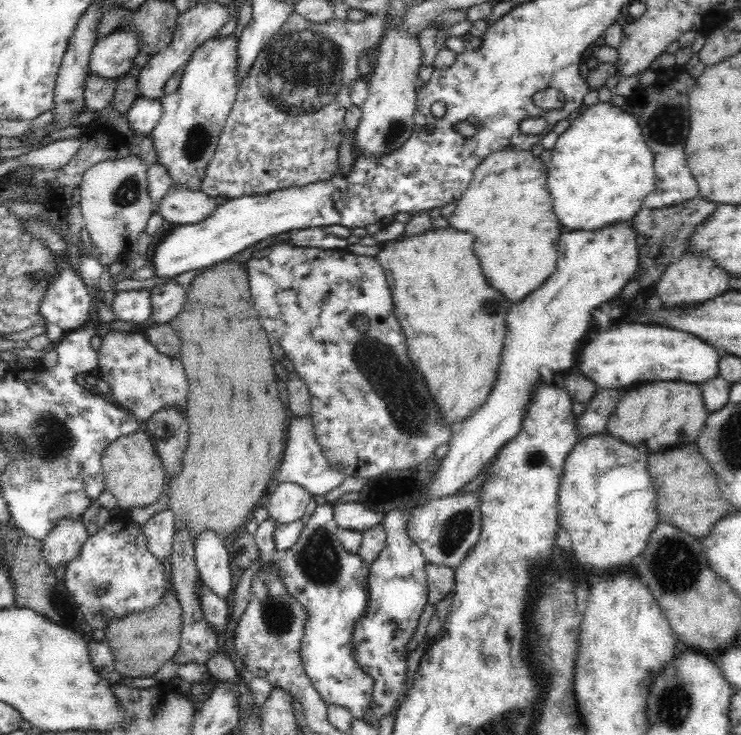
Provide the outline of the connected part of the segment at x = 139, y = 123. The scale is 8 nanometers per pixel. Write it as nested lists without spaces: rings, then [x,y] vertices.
[[[138,97],[128,110],[127,118],[130,126],[128,133],[138,136],[149,136],[158,124],[163,112],[163,102],[150,100],[146,97]]]

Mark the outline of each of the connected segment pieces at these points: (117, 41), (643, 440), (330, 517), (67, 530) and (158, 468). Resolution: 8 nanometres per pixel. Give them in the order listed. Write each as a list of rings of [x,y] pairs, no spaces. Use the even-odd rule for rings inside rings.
[[[115,33],[98,39],[89,56],[89,72],[100,78],[118,79],[134,65],[139,44],[136,33]]]
[[[656,380],[654,384],[628,390],[612,410],[605,426],[604,432],[610,437],[634,446],[634,449],[646,454],[684,447],[700,437],[709,413],[705,410],[698,385],[682,381]],[[688,408],[698,408],[700,412],[688,412]]]
[[[331,504],[317,506],[316,511],[303,527],[296,544],[279,554],[280,579],[282,579],[287,593],[291,594],[307,612],[299,653],[311,683],[320,693],[324,703],[348,709],[354,719],[368,719],[370,717],[368,705],[372,702],[374,680],[356,661],[355,650],[352,647],[352,630],[355,629],[360,618],[366,614],[368,607],[369,565],[359,554],[348,553],[347,550],[344,550],[337,535],[339,528],[334,513],[335,510]]]
[[[62,518],[43,538],[43,556],[52,568],[70,562],[89,537],[83,518]]]
[[[141,427],[134,434],[120,436],[108,444],[102,454],[101,468],[105,479],[104,491],[111,492],[120,509],[131,510],[136,507],[146,507],[157,502],[160,494],[166,489],[166,475],[163,470],[163,460],[157,453],[154,440]]]

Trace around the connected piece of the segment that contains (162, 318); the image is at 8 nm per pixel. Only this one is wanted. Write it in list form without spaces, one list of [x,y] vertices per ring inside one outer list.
[[[174,280],[164,284],[156,284],[149,291],[153,308],[150,320],[154,321],[153,324],[168,323],[182,310],[182,304],[187,296],[186,287]]]

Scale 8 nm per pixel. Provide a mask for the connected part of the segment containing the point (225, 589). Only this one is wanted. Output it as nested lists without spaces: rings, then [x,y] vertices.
[[[211,530],[200,532],[193,539],[194,558],[201,582],[218,598],[229,598],[232,570],[226,543]]]

